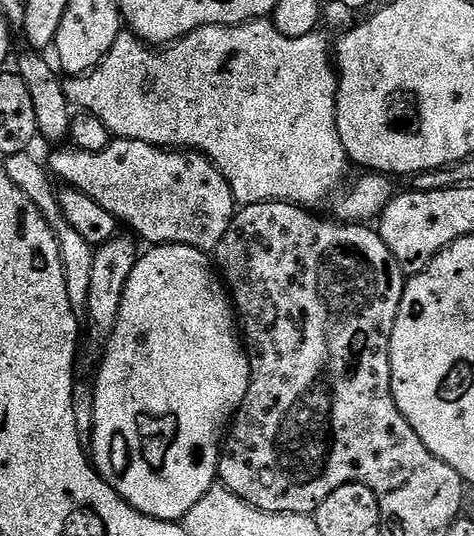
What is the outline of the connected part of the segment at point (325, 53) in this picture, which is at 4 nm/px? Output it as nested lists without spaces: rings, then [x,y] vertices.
[[[257,20],[255,22],[244,22],[240,26],[203,26],[194,32],[187,34],[185,38],[179,38],[174,43],[171,43],[163,48],[153,48],[151,45],[145,44],[131,32],[121,32],[118,40],[114,40],[114,48],[110,48],[110,52],[99,64],[96,65],[95,70],[91,70],[86,76],[72,76],[64,82],[64,91],[68,97],[68,101],[72,103],[73,107],[79,108],[85,114],[93,114],[98,116],[98,120],[102,120],[102,124],[106,124],[106,128],[110,128],[110,132],[116,138],[129,138],[130,140],[142,140],[151,146],[162,146],[165,148],[183,148],[198,154],[205,154],[212,163],[217,166],[222,172],[222,176],[226,176],[226,184],[230,184],[230,192],[234,192],[237,203],[241,207],[249,206],[250,204],[258,204],[259,202],[295,202],[296,205],[305,208],[316,208],[323,198],[328,198],[336,189],[341,189],[340,181],[344,178],[344,173],[350,167],[350,159],[346,148],[342,144],[342,136],[338,136],[338,116],[336,115],[336,97],[338,96],[339,77],[336,72],[336,64],[334,61],[334,46],[324,32],[317,32],[310,36],[302,36],[301,38],[291,38],[290,36],[282,36],[282,32],[278,32],[278,28],[270,20]]]

